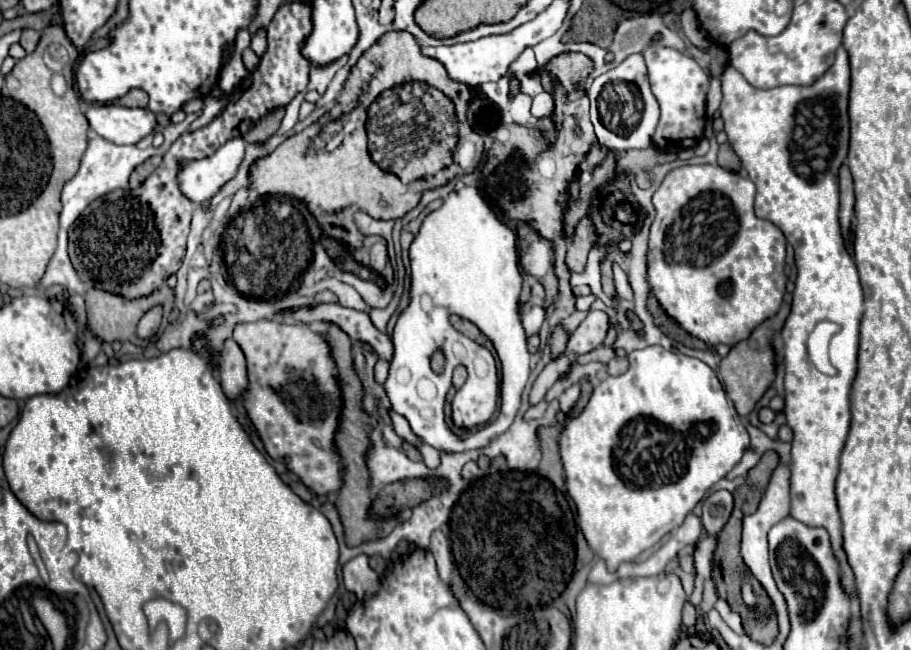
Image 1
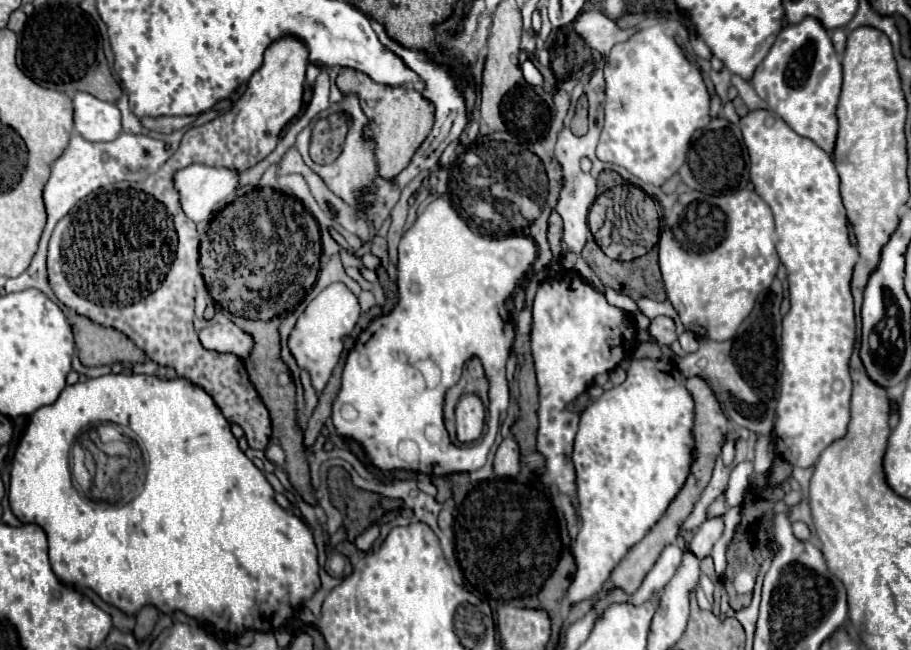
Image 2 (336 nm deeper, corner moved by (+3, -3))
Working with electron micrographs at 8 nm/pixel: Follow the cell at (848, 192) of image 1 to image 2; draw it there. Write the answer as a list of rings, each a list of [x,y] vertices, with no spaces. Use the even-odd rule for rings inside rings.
[[[807,17],[799,25],[787,25],[751,81],[755,93],[777,113],[793,131],[815,141],[825,153],[833,153],[837,137],[837,101],[841,91],[841,63],[835,55],[829,31]]]

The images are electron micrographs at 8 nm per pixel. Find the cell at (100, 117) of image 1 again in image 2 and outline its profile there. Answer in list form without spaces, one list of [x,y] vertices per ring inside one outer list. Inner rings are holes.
[[[77,91],[73,97],[75,131],[87,141],[113,141],[121,133],[121,113],[113,103]]]

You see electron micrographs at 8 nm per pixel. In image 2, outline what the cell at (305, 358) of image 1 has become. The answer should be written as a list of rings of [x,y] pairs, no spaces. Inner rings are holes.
[[[231,321],[221,323],[209,323],[199,331],[201,345],[209,351],[217,353],[235,353],[237,357],[245,359],[249,355],[249,349],[253,347],[253,339],[247,333],[241,333],[237,325]]]

